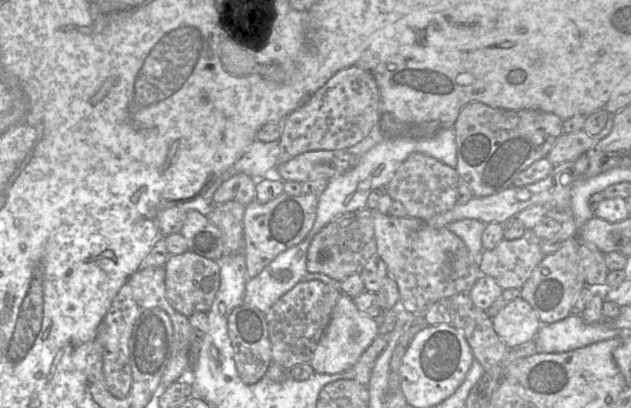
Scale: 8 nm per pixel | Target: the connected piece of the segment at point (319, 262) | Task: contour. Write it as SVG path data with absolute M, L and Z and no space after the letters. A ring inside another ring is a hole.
M372 210L352 211L334 219L316 234L308 248L307 270L342 282L347 277L360 273L376 251Z

